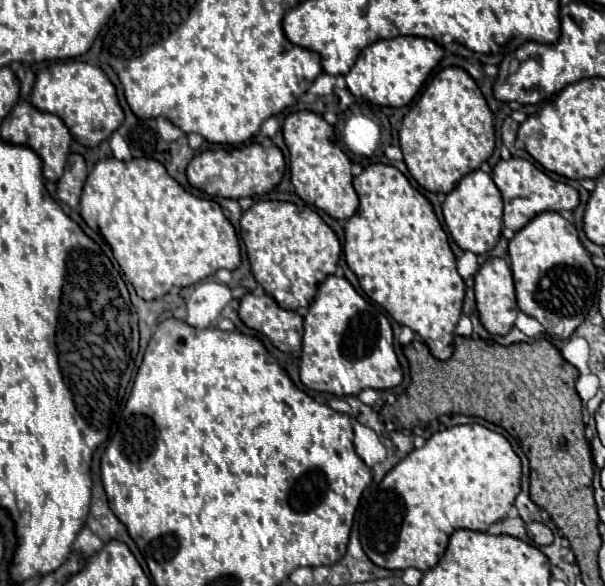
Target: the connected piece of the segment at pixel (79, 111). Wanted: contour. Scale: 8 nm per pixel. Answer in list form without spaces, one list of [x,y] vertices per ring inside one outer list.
[[[57,61],[43,69],[37,75],[31,103],[39,111],[49,111],[59,115],[71,133],[85,147],[95,147],[107,139],[125,119],[125,113],[119,105],[115,85],[109,81],[107,73],[101,67],[89,65],[85,61]]]

